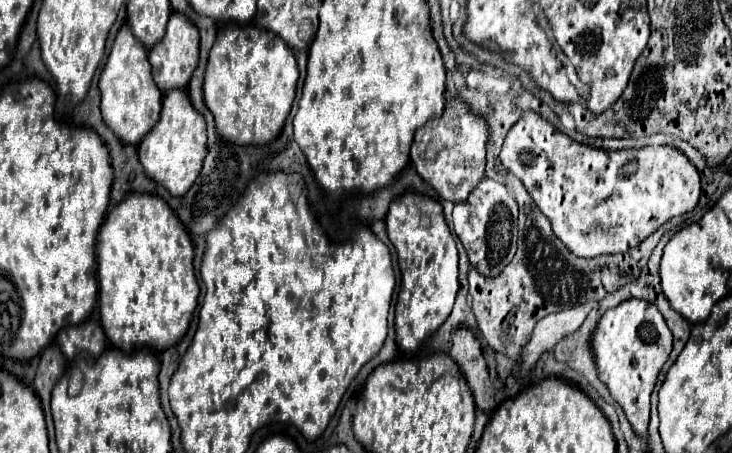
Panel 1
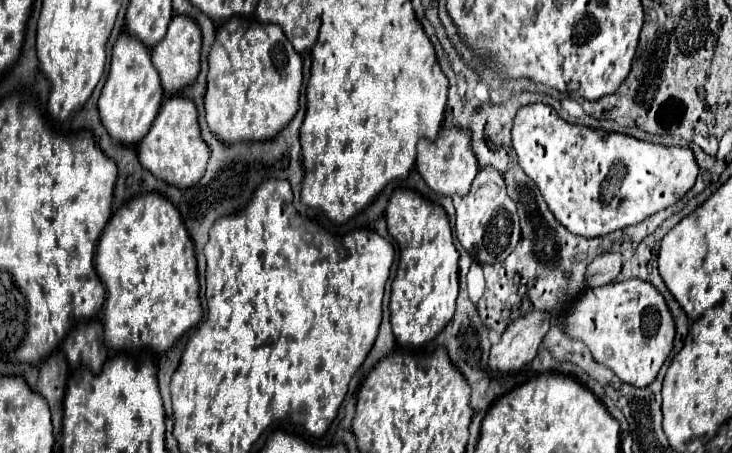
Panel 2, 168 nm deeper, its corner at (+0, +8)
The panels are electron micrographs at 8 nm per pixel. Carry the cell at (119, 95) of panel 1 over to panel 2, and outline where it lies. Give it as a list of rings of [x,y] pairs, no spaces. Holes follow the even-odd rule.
[[[122,32],[112,48],[110,72],[98,100],[100,120],[112,140],[116,140],[118,144],[140,144],[160,110],[162,98],[164,90],[156,76],[156,68],[152,68],[150,50],[140,44],[140,40]]]

